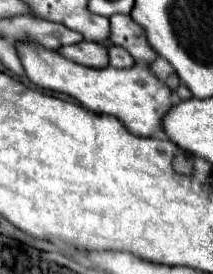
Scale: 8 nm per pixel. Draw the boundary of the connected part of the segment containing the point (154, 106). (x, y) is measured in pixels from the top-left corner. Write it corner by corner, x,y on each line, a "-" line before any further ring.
16,44
16,50
26,76
38,88
68,94
90,112
114,116
136,136
154,136
156,132
160,132
160,120
174,104
170,100
172,92
142,64
134,64
132,68
124,70
116,70
110,66
96,70
66,60
58,50
50,52
48,48
38,48
38,44

